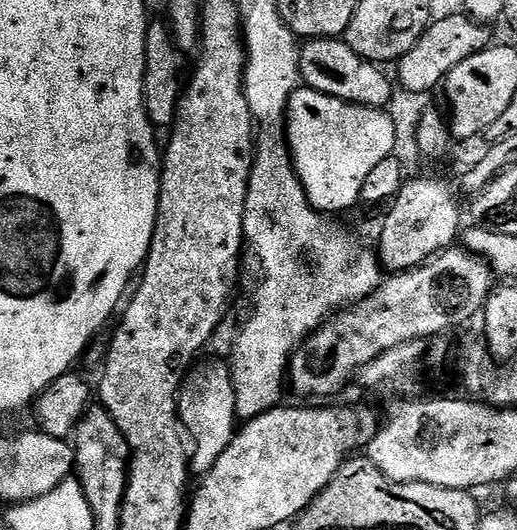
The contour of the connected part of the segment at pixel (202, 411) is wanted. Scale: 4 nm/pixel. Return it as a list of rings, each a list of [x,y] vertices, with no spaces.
[[[200,360],[184,376],[179,387],[179,424],[186,436],[195,440],[193,456],[189,465],[196,474],[208,473],[215,466],[217,459],[223,454],[227,442],[231,440],[237,429],[235,415],[235,388],[231,382],[231,371],[226,364],[219,361]]]

